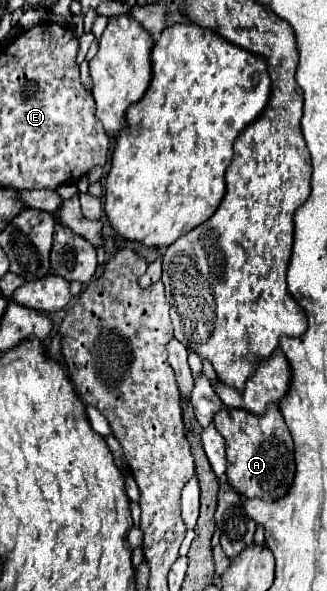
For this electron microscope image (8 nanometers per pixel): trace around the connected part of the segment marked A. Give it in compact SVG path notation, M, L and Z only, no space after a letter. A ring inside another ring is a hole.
M270 403L262 415L254 415L244 409L220 409L214 415L214 425L226 441L228 483L246 497L260 497L266 501L276 501L276 497L284 497L290 487L290 479L294 479L294 445L292 445L290 431L284 423L284 417L282 417L278 405Z

